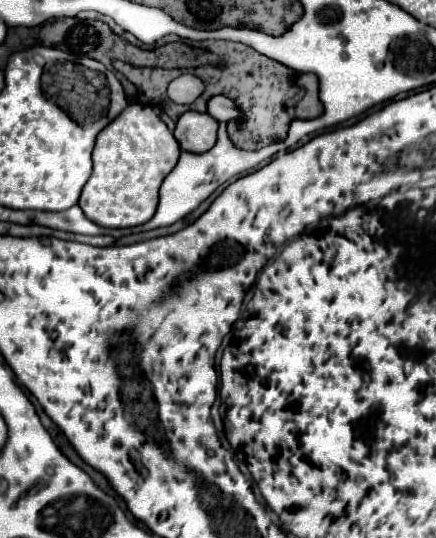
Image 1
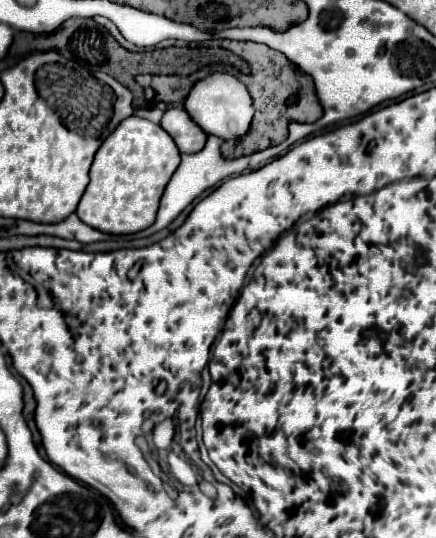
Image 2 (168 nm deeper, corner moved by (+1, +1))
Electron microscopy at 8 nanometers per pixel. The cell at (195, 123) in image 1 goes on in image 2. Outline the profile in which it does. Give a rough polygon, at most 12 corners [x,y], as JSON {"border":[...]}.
{"border":[[167,109],[161,127],[181,153],[205,147],[205,131],[185,109]]}

